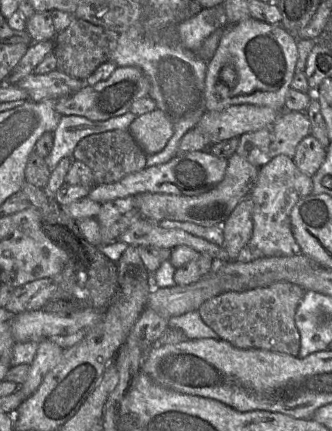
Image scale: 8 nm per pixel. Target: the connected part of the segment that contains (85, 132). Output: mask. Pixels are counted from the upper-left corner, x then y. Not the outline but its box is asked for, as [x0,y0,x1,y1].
[45,112,136,171]

